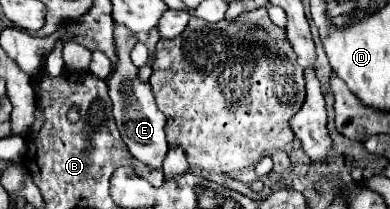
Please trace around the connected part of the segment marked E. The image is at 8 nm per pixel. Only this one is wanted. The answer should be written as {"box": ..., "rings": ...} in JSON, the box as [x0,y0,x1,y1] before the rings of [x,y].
{"box":[107,25,167,169],"rings":[[[115,25],[115,43],[117,43],[117,55],[119,63],[115,73],[111,73],[107,85],[109,85],[109,97],[113,101],[113,115],[117,121],[117,127],[121,131],[121,137],[125,145],[129,147],[131,155],[139,159],[141,163],[147,163],[153,169],[163,167],[163,159],[167,155],[167,139],[165,139],[165,115],[157,109],[155,97],[149,83],[141,83],[137,79],[137,67],[129,59],[129,51],[137,43],[135,33],[131,33],[123,25]]]}

